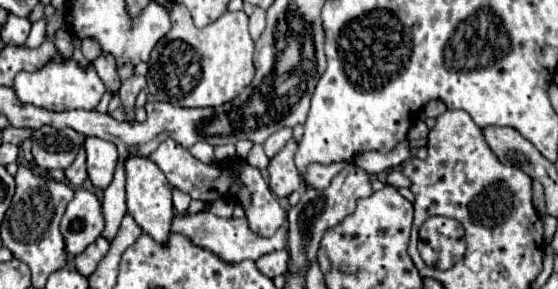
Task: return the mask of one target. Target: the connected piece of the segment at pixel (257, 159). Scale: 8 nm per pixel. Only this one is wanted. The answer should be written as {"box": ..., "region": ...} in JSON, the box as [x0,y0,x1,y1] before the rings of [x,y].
{"box":[247,145,269,171],"region":[[[253,145],[251,153],[249,153],[249,157],[247,157],[247,163],[253,165],[253,167],[257,167],[257,169],[261,169],[261,171],[267,167],[269,159],[267,159],[267,155],[263,153],[263,147],[261,147],[261,145]]]}

